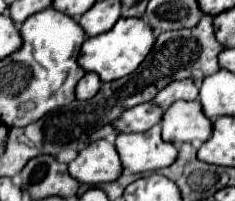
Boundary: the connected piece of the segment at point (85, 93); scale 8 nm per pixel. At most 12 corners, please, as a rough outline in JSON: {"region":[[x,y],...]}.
{"region":[[85,73],[77,83],[77,99],[93,97],[101,87],[97,73]]}

